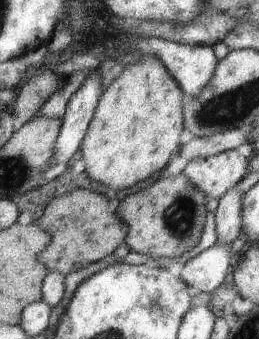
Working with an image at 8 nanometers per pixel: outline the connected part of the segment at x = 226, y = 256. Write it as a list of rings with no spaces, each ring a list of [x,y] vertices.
[[[219,242],[201,252],[197,257],[191,258],[180,267],[180,278],[189,285],[194,294],[200,291],[205,294],[214,294],[219,285],[229,275],[231,267],[231,244]]]

